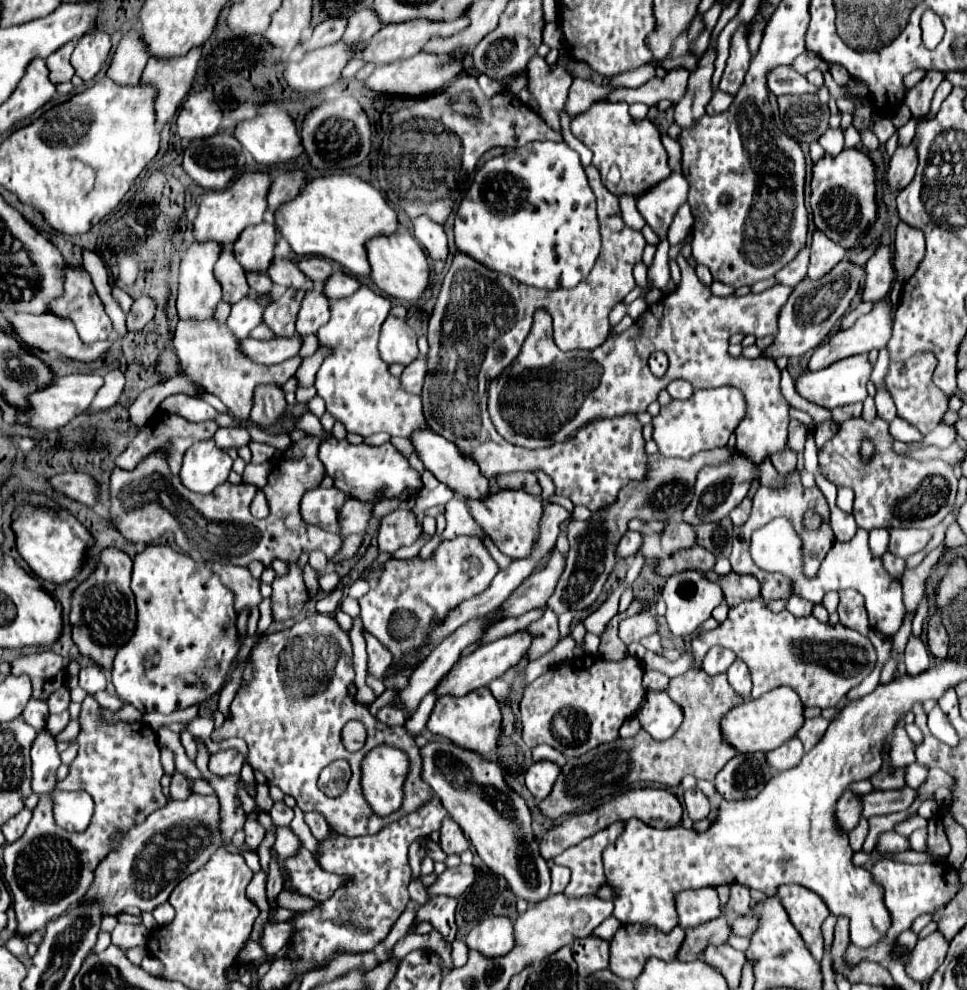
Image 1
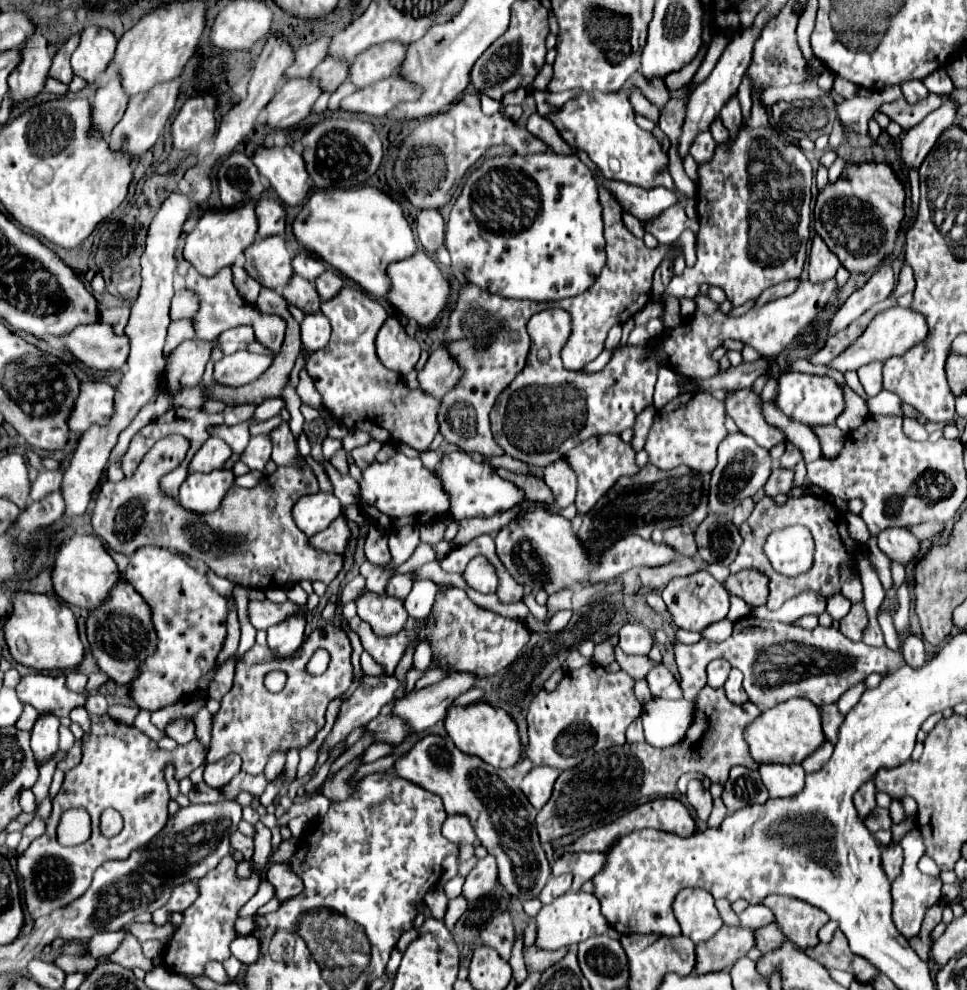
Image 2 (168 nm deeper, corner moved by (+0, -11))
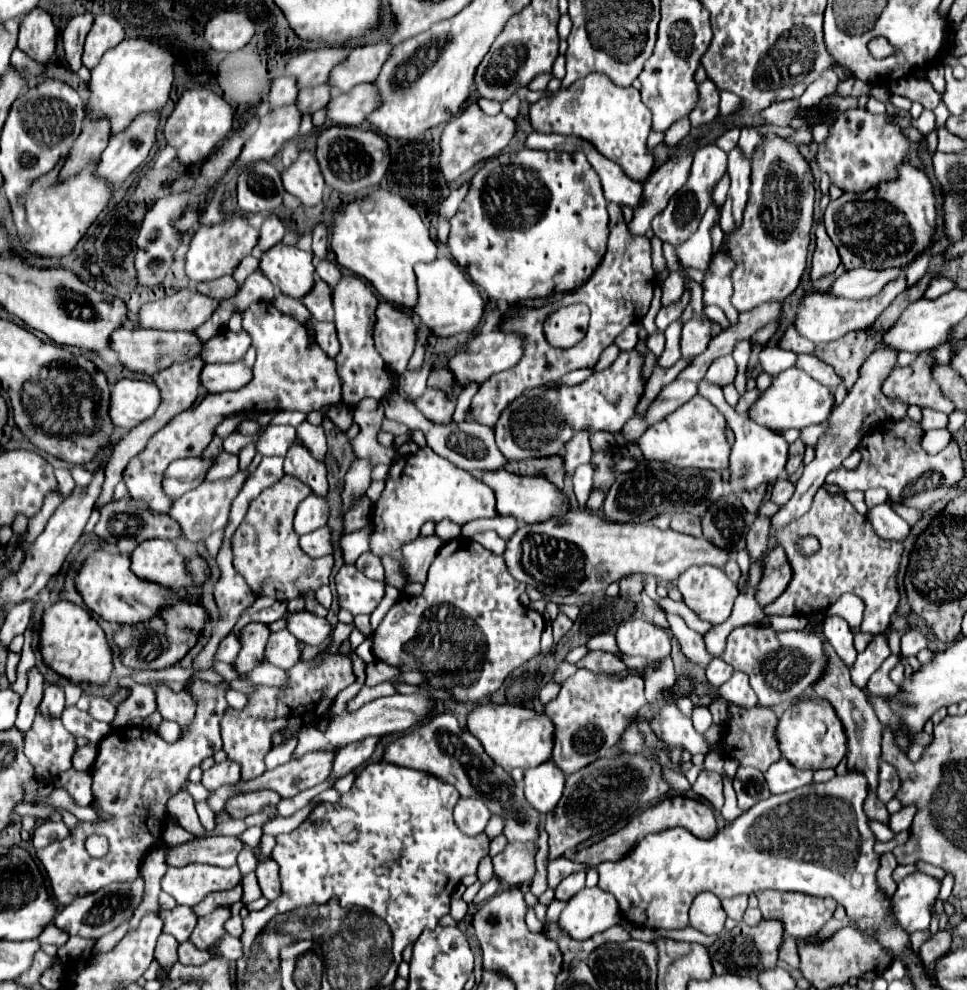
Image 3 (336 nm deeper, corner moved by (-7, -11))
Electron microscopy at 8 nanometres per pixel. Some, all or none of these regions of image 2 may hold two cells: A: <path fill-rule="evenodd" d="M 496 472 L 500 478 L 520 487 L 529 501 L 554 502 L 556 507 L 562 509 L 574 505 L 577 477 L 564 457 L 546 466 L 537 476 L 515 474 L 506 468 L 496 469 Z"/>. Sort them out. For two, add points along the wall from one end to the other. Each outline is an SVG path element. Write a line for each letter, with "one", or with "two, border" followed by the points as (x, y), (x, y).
A: two, border (541, 475), (544, 483), (551, 491), (550, 496), (553, 501)

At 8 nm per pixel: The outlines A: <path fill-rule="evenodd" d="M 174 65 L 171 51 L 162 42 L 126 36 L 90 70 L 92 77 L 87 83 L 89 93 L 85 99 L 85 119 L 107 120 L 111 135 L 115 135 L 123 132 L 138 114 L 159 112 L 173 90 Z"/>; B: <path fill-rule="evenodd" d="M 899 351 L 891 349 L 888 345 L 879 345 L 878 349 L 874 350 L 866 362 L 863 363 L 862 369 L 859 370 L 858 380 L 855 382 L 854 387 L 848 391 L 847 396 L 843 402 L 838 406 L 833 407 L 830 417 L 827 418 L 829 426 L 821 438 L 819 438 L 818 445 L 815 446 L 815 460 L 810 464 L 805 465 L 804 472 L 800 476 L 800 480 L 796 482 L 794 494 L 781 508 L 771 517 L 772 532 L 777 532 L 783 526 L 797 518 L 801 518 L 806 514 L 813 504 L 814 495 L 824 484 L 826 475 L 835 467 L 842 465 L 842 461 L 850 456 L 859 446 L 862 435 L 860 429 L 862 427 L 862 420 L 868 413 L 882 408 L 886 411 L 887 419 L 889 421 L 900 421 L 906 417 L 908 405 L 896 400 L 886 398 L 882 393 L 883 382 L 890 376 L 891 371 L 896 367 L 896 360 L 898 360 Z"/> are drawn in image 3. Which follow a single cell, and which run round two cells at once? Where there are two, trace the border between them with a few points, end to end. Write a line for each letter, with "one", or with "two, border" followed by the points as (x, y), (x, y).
A: one
B: one

